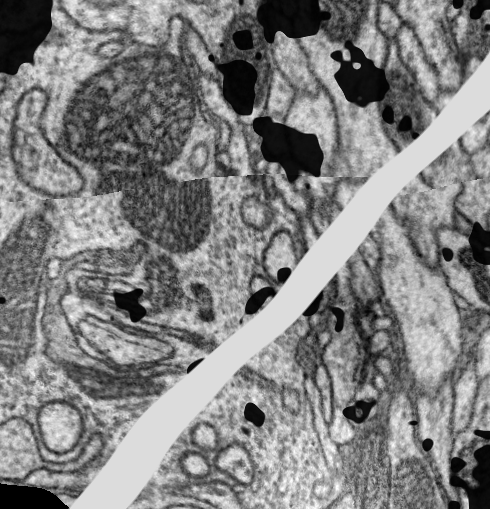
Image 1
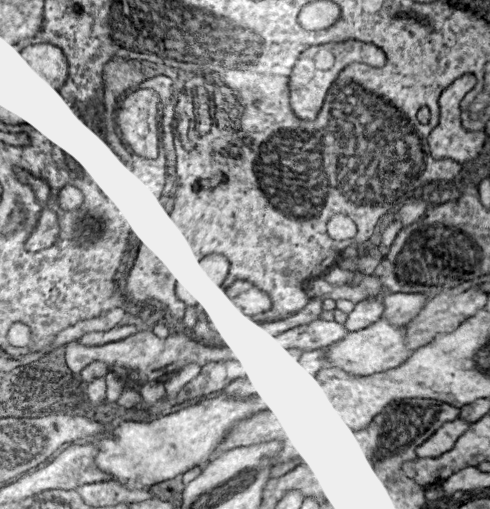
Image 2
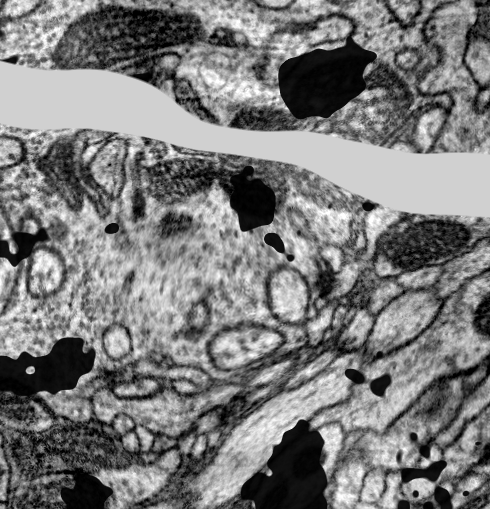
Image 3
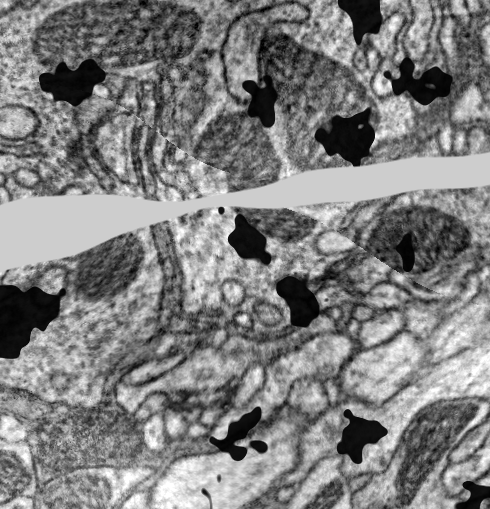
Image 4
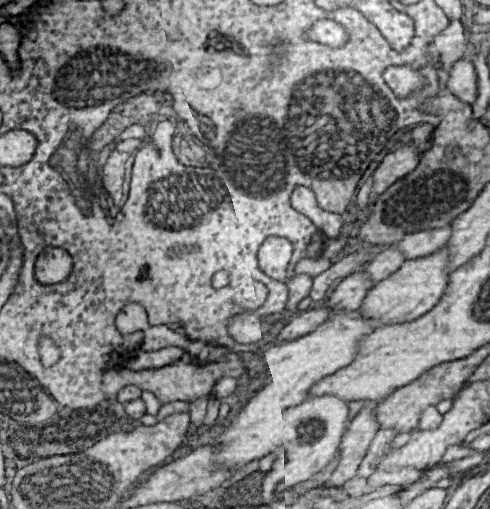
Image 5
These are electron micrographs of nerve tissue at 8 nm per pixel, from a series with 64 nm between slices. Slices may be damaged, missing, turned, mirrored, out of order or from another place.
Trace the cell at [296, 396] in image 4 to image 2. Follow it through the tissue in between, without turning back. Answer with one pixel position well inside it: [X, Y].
[242, 388]

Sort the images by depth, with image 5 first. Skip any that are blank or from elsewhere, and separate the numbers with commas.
5, 3, 1, 2, 4

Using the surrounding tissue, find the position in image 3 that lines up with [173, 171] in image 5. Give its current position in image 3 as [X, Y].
[170, 158]

